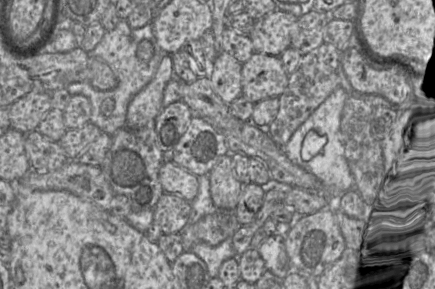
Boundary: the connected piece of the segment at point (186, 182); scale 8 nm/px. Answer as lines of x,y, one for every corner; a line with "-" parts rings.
171,160
165,161
161,166
159,180
165,193
178,195
187,201
192,201
198,193
198,176

